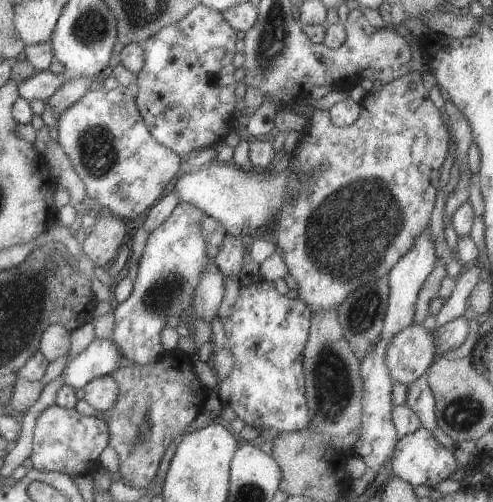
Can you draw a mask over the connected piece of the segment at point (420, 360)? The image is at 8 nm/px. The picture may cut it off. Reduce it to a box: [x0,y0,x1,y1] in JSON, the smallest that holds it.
[385,324,438,386]

